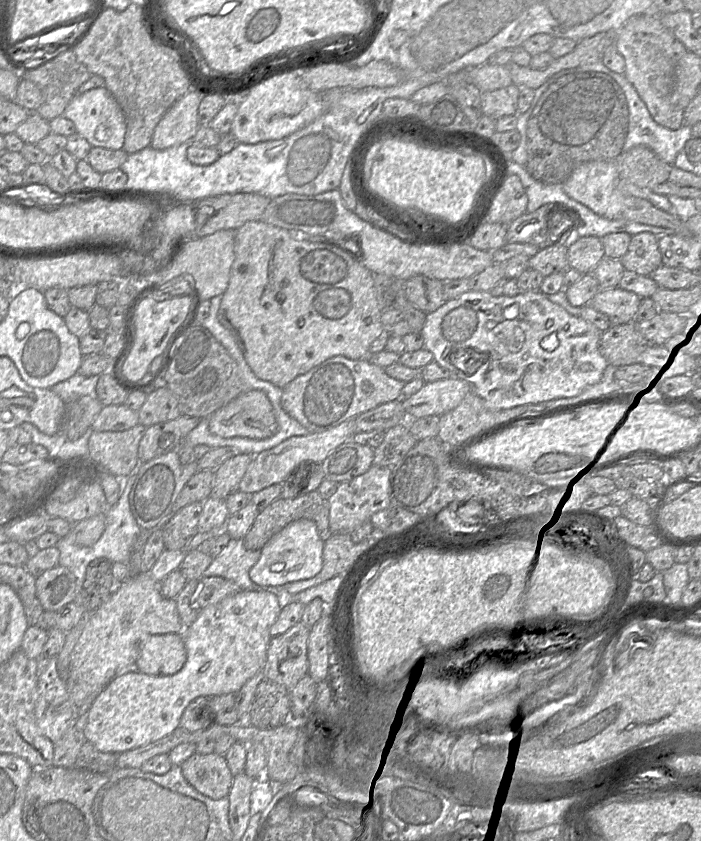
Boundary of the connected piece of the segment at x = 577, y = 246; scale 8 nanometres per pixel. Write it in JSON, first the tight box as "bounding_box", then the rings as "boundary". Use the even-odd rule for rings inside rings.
{"bounding_box":[567,236,605,274],"boundary":[[[596,236],[574,237],[567,245],[568,267],[582,274],[593,273],[605,257],[601,238]]]}

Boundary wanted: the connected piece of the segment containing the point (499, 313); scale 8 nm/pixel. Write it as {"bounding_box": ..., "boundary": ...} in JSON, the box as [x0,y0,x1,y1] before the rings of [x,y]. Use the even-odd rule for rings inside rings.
{"bounding_box":[421,290,608,411],"boundary":[[[469,290],[427,313],[421,331],[423,348],[433,354],[433,360],[447,369],[451,377],[466,381],[465,375],[477,371],[477,382],[471,383],[472,392],[493,411],[574,397],[598,383],[608,365],[600,352],[601,333],[593,324],[569,314],[539,290],[520,291],[515,296],[493,296],[489,291]]]}

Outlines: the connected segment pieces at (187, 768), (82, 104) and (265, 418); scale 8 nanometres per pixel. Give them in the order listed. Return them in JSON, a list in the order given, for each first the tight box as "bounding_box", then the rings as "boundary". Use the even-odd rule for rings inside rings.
[{"bounding_box":[180,752,234,799],"boundary":[[[195,752],[180,767],[187,782],[199,793],[211,799],[228,796],[234,776],[224,755]]]},{"bounding_box":[62,87,126,149],"boundary":[[[106,87],[93,88],[83,94],[76,93],[62,116],[74,123],[76,133],[85,138],[92,147],[123,149],[126,133],[125,115],[117,100]]]},{"bounding_box":[209,390,278,439],"boundary":[[[248,390],[211,415],[209,429],[224,438],[266,439],[277,432],[278,424],[266,393]]]}]

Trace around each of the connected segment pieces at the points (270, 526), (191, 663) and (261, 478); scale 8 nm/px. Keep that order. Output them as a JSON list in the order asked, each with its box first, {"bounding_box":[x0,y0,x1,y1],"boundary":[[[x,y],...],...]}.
[{"bounding_box":[243,491,332,550],"boundary":[[[312,491],[294,499],[278,498],[263,510],[259,511],[252,527],[243,539],[248,550],[259,550],[279,531],[293,521],[309,519],[315,522],[320,538],[326,541],[332,535],[329,524],[329,502],[318,491]]]},{"bounding_box":[84,590,283,754],"boundary":[[[238,590],[234,594],[224,598],[218,603],[208,605],[205,608],[199,609],[195,621],[190,625],[189,628],[184,629],[182,633],[187,651],[187,660],[181,670],[173,675],[151,676],[139,672],[138,670],[133,668],[126,670],[125,672],[122,672],[119,676],[113,678],[110,683],[104,688],[104,690],[95,698],[86,713],[87,722],[84,727],[84,734],[86,738],[100,752],[121,754],[128,750],[145,746],[152,742],[156,742],[176,730],[179,727],[179,722],[185,708],[194,699],[200,696],[213,697],[223,694],[237,693],[248,679],[250,679],[264,667],[267,657],[268,646],[271,640],[270,628],[278,619],[282,606],[283,599],[280,595],[278,595],[277,593],[273,593],[272,591]]]},{"bounding_box":[239,418,356,495],"boundary":[[[349,418],[337,426],[321,432],[292,436],[277,446],[254,455],[240,481],[239,490],[252,495],[273,484],[283,484],[299,466],[305,466],[308,463],[321,464],[330,452],[351,440],[356,433],[355,418]]]}]

